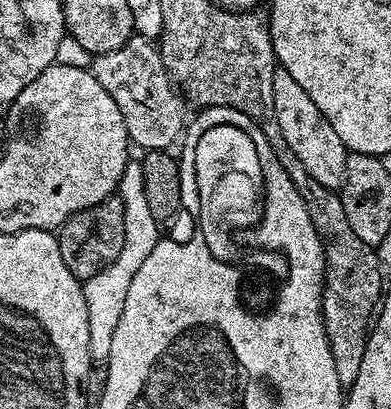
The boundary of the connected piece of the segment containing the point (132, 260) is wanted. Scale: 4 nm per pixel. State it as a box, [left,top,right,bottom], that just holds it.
[81,159,159,361]

